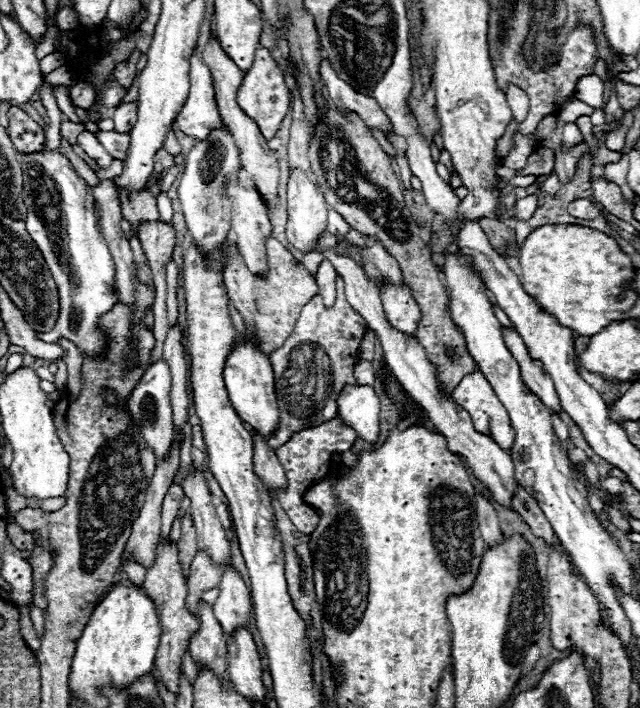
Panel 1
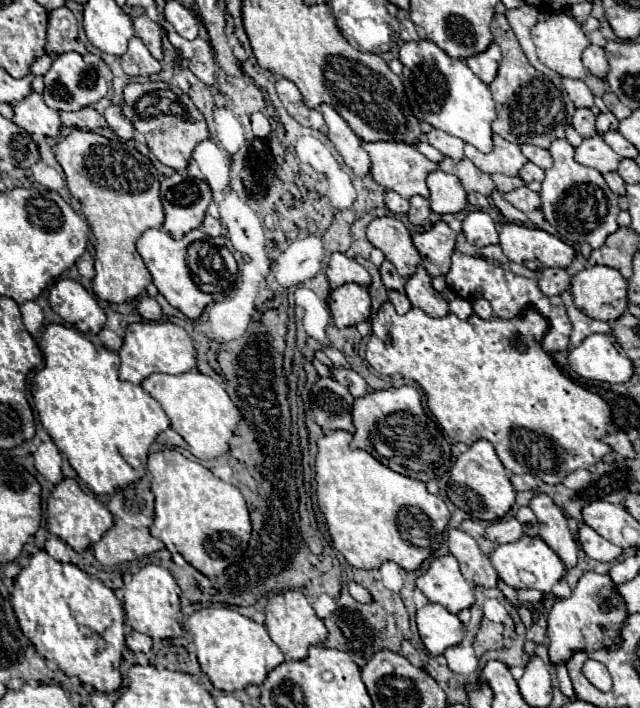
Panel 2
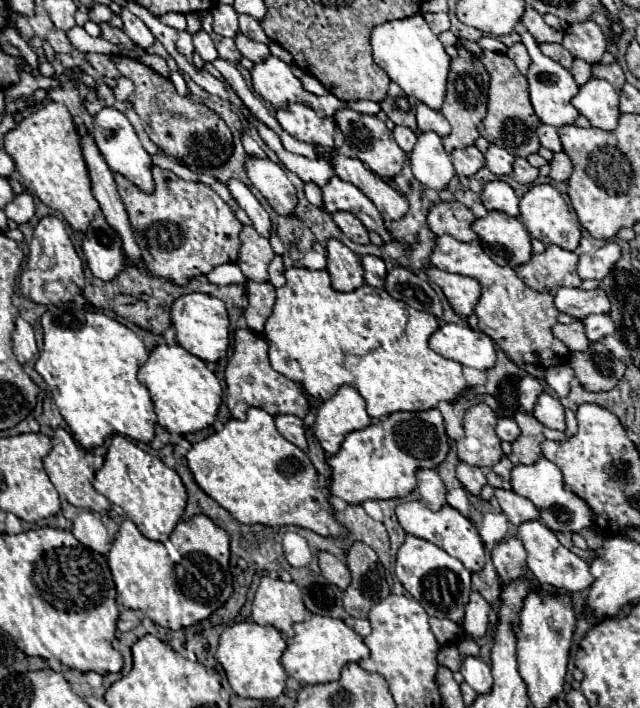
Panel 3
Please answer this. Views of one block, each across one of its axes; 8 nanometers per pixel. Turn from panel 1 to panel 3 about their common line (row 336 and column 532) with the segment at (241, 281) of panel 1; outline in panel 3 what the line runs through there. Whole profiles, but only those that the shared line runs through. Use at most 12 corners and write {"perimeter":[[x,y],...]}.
{"perimeter":[[546,246],[516,268],[534,290],[578,288],[578,256]]}

